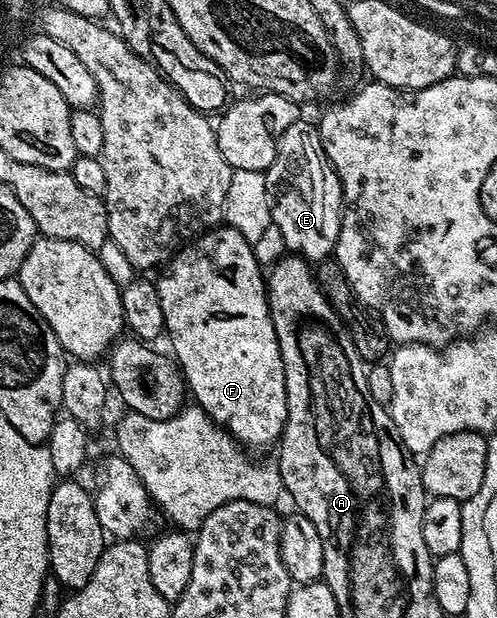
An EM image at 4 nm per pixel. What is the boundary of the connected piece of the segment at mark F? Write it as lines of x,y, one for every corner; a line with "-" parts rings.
217,225
185,243
167,263
163,264
162,270
159,272
159,274
161,273
160,279
155,280
158,289
158,301
162,301
162,317
164,318
166,339
172,342
173,352
171,351
171,354
180,365
180,371
184,374
184,382
191,398
192,395
196,398
193,399
195,406
201,407
218,426
229,431
236,438
237,443
248,449
253,449
252,447
268,447
271,443
273,446
279,440
280,434
283,433
286,417
288,416
284,366
278,349
278,337
274,333
274,321
268,315
266,275
263,270
260,272
260,263
256,260
256,255
252,251
254,251
253,244
249,243
238,229
229,225

